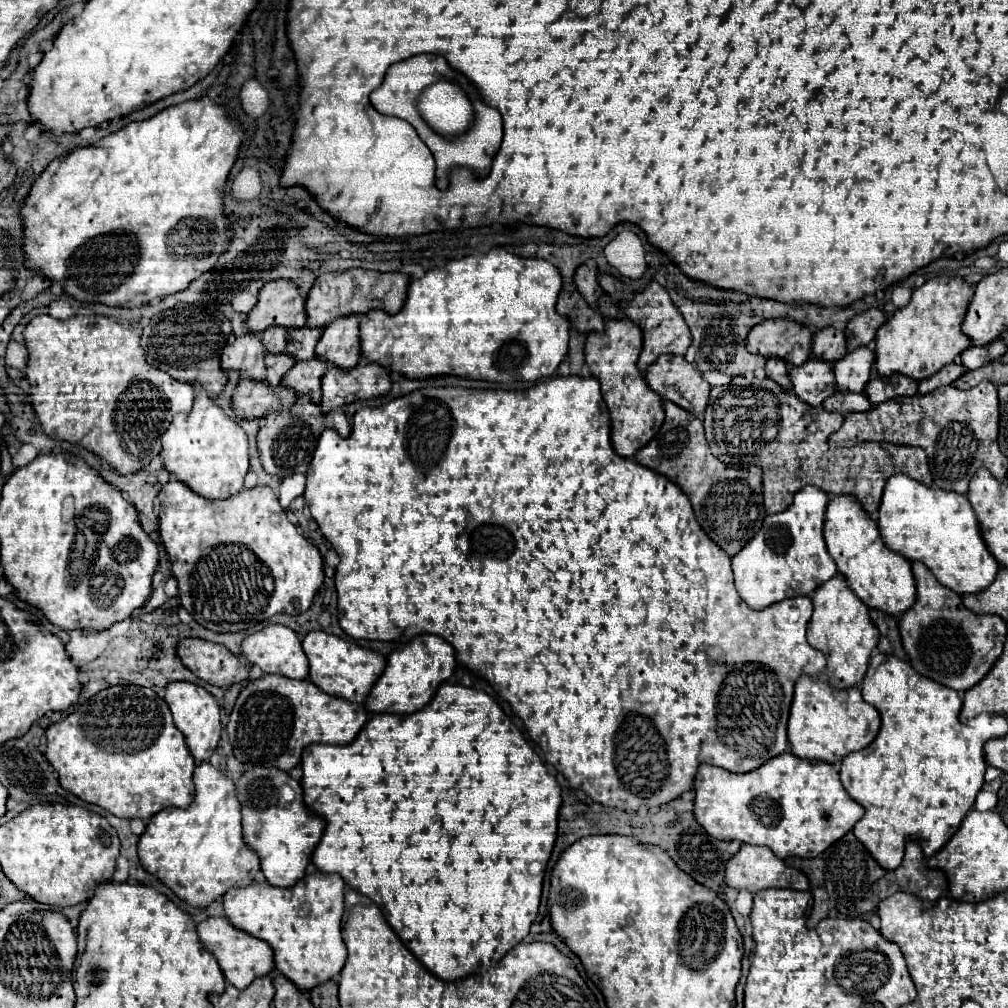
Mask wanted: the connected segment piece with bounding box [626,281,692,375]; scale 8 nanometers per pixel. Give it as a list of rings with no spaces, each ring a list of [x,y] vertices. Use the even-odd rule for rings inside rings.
[[[652,281],[640,295],[636,295],[626,311],[628,311],[626,317],[632,319],[642,329],[642,335],[644,335],[644,349],[638,359],[638,369],[642,369],[642,375],[646,373],[646,367],[652,365],[660,355],[664,355],[664,353],[684,355],[686,349],[690,347],[692,337],[690,337],[688,325],[682,321],[680,313],[674,309],[666,289],[662,285],[658,285],[656,281]]]

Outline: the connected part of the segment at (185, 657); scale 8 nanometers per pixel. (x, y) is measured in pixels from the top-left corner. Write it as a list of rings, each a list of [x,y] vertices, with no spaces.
[[[182,639],[176,647],[180,661],[202,681],[216,687],[230,687],[246,681],[250,665],[244,659],[232,655],[224,645],[204,639]]]

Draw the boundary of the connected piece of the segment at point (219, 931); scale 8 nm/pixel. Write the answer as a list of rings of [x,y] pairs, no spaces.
[[[210,917],[210,919],[200,921],[196,925],[196,933],[198,933],[198,939],[204,945],[204,949],[214,953],[214,957],[216,957],[216,961],[218,961],[224,977],[226,977],[226,981],[232,983],[236,989],[246,989],[256,977],[268,975],[274,969],[270,945],[262,943],[256,937],[250,937],[244,931],[238,931],[224,917]]]

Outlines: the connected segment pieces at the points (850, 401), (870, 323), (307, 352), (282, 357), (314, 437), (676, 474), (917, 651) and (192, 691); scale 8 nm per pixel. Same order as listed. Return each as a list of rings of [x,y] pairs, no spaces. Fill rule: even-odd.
[[[846,393],[842,409],[844,409],[844,413],[850,413],[850,411],[864,413],[864,411],[872,409],[872,405],[870,405],[870,401],[868,401],[868,397],[864,393]]]
[[[868,309],[868,311],[856,315],[852,321],[848,321],[848,327],[844,331],[848,351],[854,351],[856,347],[870,345],[878,327],[884,321],[886,321],[886,313],[880,309]]]
[[[322,327],[318,329],[290,329],[288,341],[286,341],[286,353],[292,355],[296,361],[306,361],[314,357],[314,347],[322,335]]]
[[[280,353],[280,355],[266,355],[264,357],[264,363],[266,363],[266,381],[270,387],[278,387],[282,377],[288,373],[288,369],[296,363],[294,359],[290,359],[286,353]]]
[[[298,397],[292,409],[270,413],[264,421],[264,427],[260,427],[258,431],[258,455],[260,455],[260,463],[264,471],[280,479],[290,477],[294,473],[306,473],[310,465],[310,457],[316,449],[318,437],[322,435],[324,429],[334,429],[338,431],[340,437],[348,437],[350,425],[344,411],[336,409],[324,415],[318,405],[314,405],[312,401],[306,401],[306,397]]]
[[[664,401],[664,411],[666,411],[666,419],[664,419],[662,429],[658,431],[654,441],[650,441],[650,445],[646,445],[644,449],[640,449],[634,455],[634,461],[646,469],[654,469],[656,473],[660,473],[666,479],[670,479],[672,483],[676,483],[688,495],[692,509],[694,509],[694,515],[696,515],[700,527],[706,531],[706,535],[720,549],[724,549],[728,553],[728,557],[734,557],[760,531],[762,521],[766,517],[764,505],[762,505],[762,469],[760,467],[736,469],[736,467],[720,463],[710,453],[710,447],[708,447],[706,437],[704,437],[704,427],[702,427],[702,421],[698,417],[680,409],[672,401]]]
[[[912,561],[912,573],[916,579],[916,603],[900,617],[902,645],[910,657],[912,667],[950,689],[968,691],[978,685],[992,669],[1002,653],[1006,623],[998,615],[974,615],[964,609],[960,595],[946,589],[920,561]]]
[[[176,681],[174,685],[166,687],[166,703],[172,711],[174,717],[174,725],[178,727],[178,731],[182,731],[186,745],[192,753],[192,757],[198,763],[204,763],[210,759],[210,755],[216,751],[216,745],[220,741],[220,733],[222,733],[222,719],[220,719],[220,707],[216,703],[216,699],[198,685],[190,685],[186,681]]]

